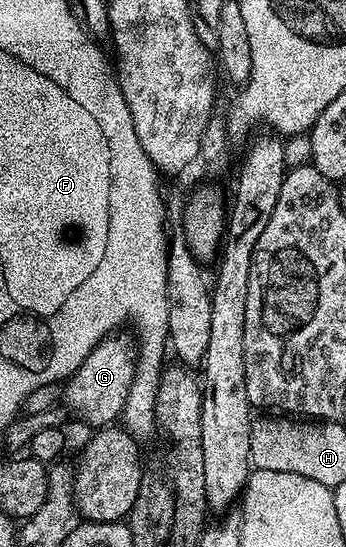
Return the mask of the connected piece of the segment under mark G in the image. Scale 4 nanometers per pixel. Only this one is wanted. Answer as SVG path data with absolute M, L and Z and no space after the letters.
M125 332L109 333L63 386L64 409L92 428L112 427L116 418L120 419L125 413L127 396L137 371L137 343L132 333L121 333Z

